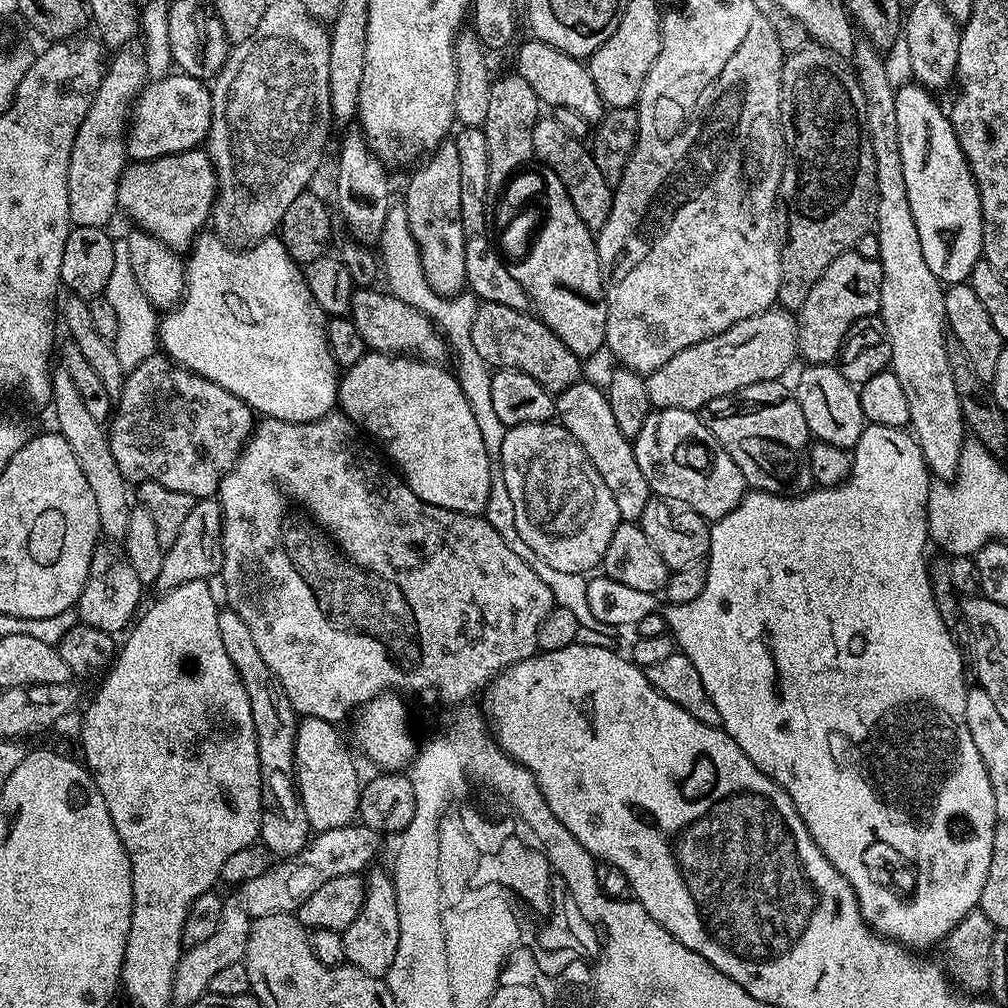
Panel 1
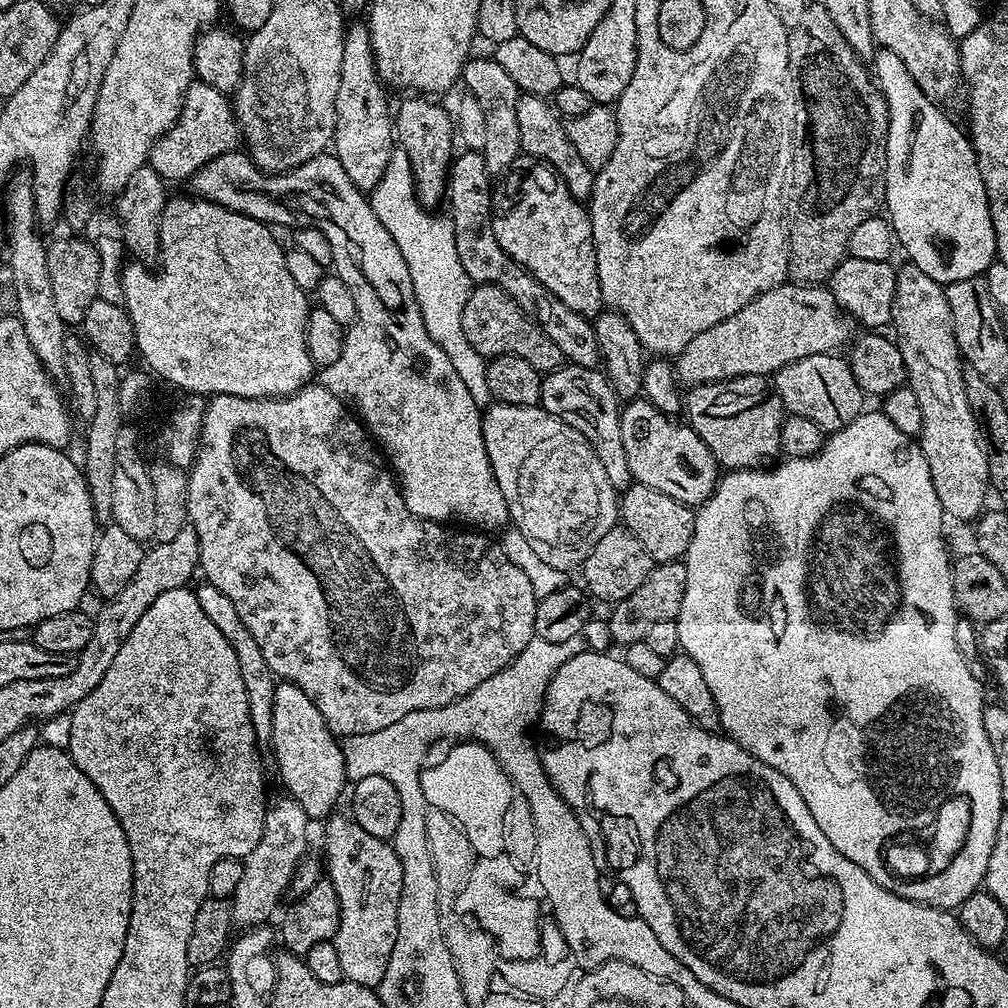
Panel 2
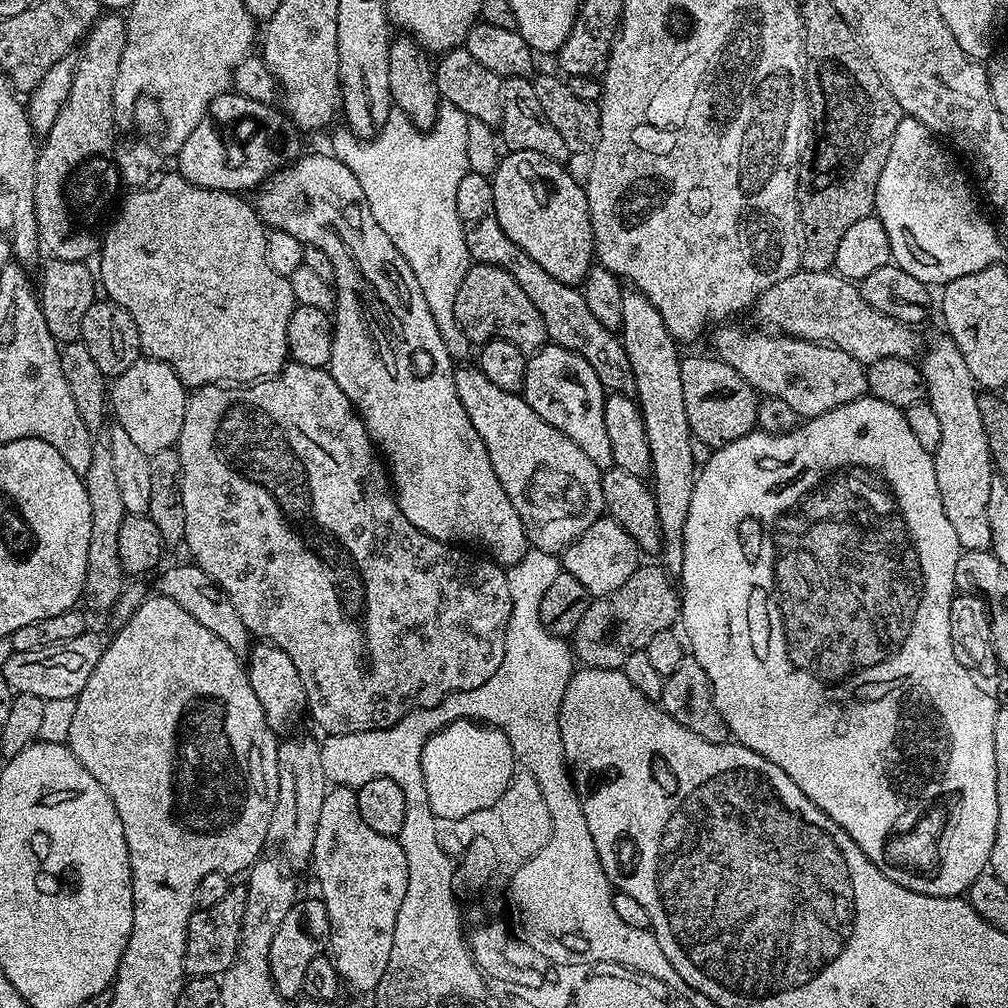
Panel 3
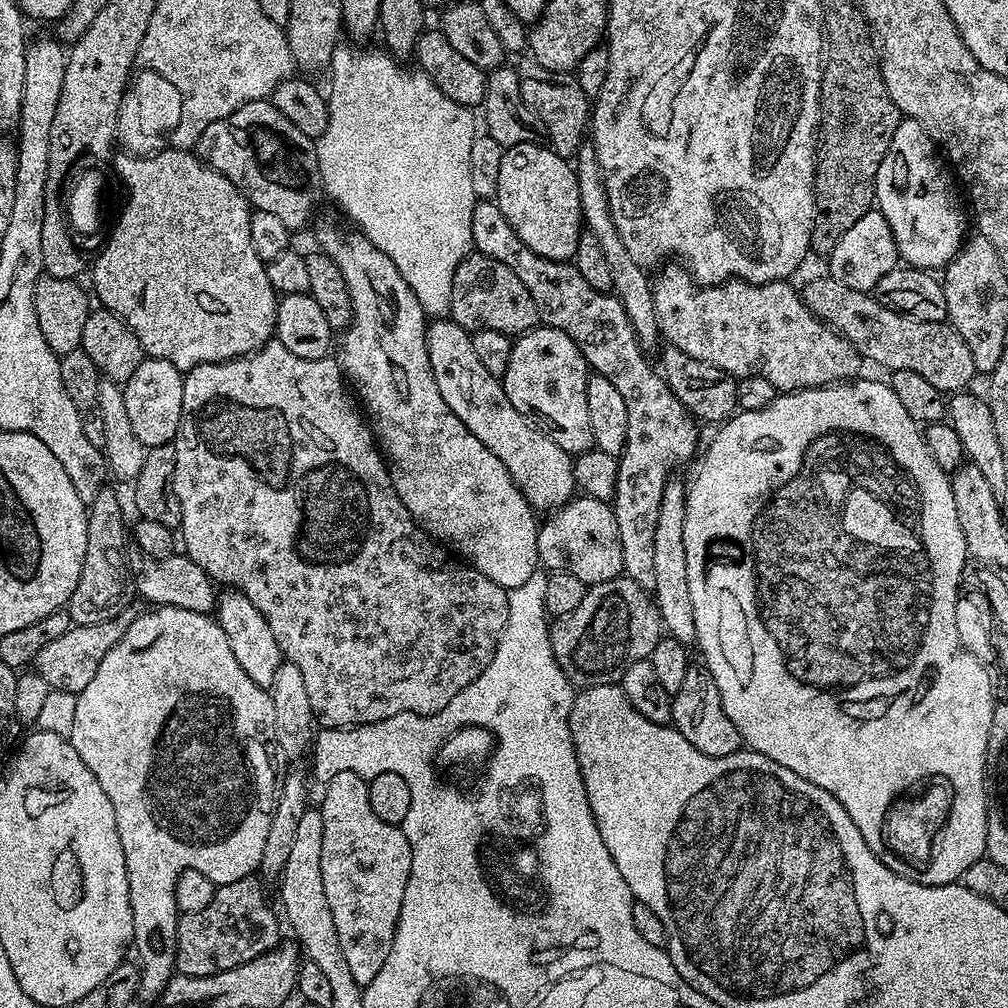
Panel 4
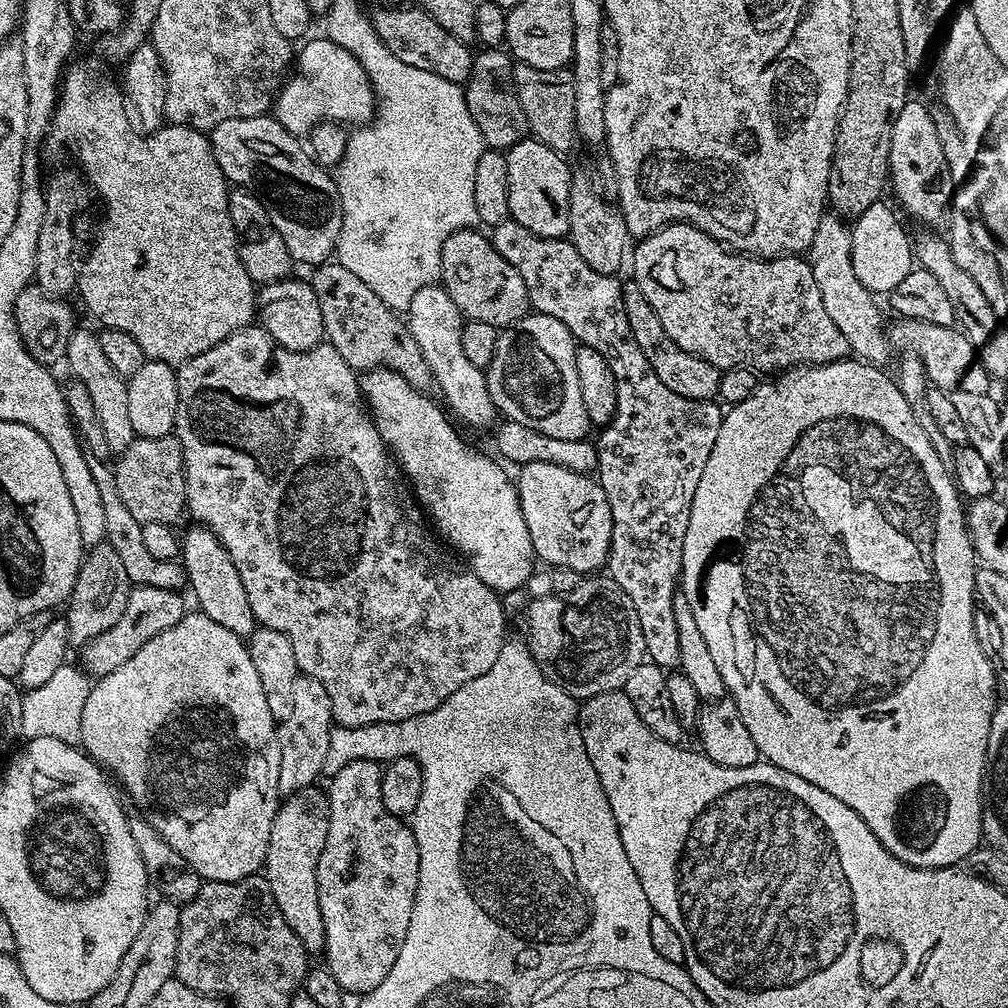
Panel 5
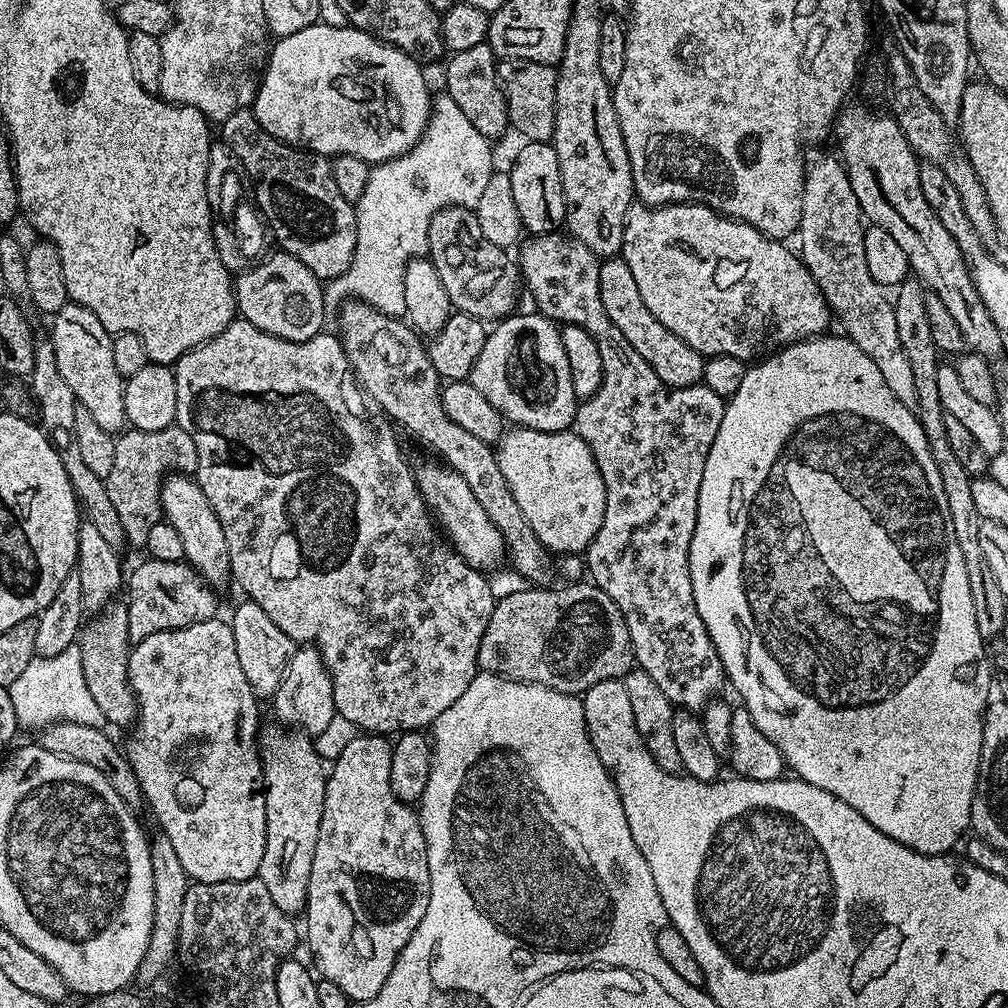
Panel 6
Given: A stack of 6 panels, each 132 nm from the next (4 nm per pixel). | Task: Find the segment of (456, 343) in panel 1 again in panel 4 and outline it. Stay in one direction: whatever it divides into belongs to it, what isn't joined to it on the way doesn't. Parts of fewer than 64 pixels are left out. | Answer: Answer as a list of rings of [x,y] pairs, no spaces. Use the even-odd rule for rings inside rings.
[[[347,42],[337,44],[330,65],[332,89],[326,92],[326,130],[315,141],[320,182],[365,238],[398,266],[398,274],[414,290],[425,317],[444,318],[452,310],[454,270],[473,251],[470,214],[478,197],[470,183],[470,146],[478,134],[478,120],[472,117],[473,109],[446,98],[425,72],[411,72],[400,64],[380,46],[351,48]]]

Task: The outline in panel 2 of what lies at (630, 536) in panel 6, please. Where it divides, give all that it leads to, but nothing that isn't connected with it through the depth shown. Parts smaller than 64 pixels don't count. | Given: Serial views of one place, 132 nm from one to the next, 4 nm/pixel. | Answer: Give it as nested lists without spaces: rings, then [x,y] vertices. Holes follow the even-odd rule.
[[[464,150],[453,159],[448,170],[446,181],[446,204],[452,207],[450,219],[454,230],[454,242],[458,246],[458,259],[462,267],[472,279],[473,285],[489,284],[498,286],[498,290],[506,290],[522,311],[539,326],[562,350],[565,361],[577,364],[583,368],[596,368],[601,363],[602,357],[598,350],[598,338],[592,329],[592,320],[587,316],[578,314],[566,306],[550,290],[542,286],[542,282],[535,280],[530,273],[518,262],[514,262],[498,246],[498,238],[494,238],[492,221],[492,184],[494,177],[486,170],[483,151]]]

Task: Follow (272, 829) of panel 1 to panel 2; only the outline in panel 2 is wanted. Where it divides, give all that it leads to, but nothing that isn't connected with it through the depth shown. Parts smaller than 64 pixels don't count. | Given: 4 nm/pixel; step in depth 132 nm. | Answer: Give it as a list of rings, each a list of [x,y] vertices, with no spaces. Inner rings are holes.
[[[207,582],[201,583],[195,589],[195,593],[198,598],[198,606],[202,606],[202,614],[206,614],[206,618],[210,618],[210,622],[214,622],[214,626],[218,626],[222,638],[226,638],[230,642],[230,646],[238,658],[238,674],[242,674],[242,686],[246,686],[246,698],[250,706],[250,722],[254,726],[256,742],[260,746],[267,745],[272,739],[272,703],[278,678],[270,670],[270,666],[266,666],[266,657],[263,656],[258,642],[254,642],[254,634],[250,634],[250,630],[246,630],[246,622],[242,622],[238,610],[234,610],[234,602],[230,602],[230,598],[226,598],[226,594],[222,594],[222,590],[218,590],[218,586]]]

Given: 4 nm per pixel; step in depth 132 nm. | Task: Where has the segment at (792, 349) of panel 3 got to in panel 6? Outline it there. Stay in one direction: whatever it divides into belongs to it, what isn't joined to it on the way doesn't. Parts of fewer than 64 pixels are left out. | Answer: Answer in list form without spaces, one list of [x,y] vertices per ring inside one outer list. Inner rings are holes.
[[[634,202],[628,207],[626,222],[624,223],[624,246],[622,255],[626,266],[630,266],[630,274],[634,274],[634,282],[642,293],[642,302],[666,330],[678,334],[686,346],[698,350],[700,355],[709,358],[714,356],[729,355],[745,362],[756,362],[765,355],[767,350],[779,350],[790,344],[798,344],[801,340],[813,340],[815,336],[823,336],[829,331],[830,309],[820,288],[814,282],[814,278],[808,273],[808,267],[800,259],[795,251],[787,248],[787,243],[774,240],[770,236],[764,236],[757,228],[744,224],[741,220],[731,220],[728,216],[721,216],[705,204],[661,204],[649,206],[643,202]]]

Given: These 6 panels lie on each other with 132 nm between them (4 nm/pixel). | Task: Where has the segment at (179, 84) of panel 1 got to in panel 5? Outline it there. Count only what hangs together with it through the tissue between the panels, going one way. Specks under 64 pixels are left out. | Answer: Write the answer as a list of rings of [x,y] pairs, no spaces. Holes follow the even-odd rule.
[[[275,115],[230,118],[211,129],[214,158],[229,185],[252,192],[268,207],[268,223],[286,242],[297,265],[325,263],[335,253],[342,230],[342,206],[329,169],[316,163],[313,153],[280,125]]]

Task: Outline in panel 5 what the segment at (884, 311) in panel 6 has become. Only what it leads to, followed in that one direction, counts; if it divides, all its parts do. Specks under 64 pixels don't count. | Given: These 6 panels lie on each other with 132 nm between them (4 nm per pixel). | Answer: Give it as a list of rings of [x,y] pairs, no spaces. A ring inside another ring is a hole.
[[[825,214],[818,222],[818,230],[814,234],[814,242],[810,242],[806,259],[814,270],[814,282],[818,282],[818,291],[822,294],[826,311],[834,321],[834,326],[842,330],[846,342],[850,342],[852,352],[861,361],[873,366],[884,366],[888,360],[888,352],[890,353],[886,328],[885,325],[880,325],[877,297],[869,292],[854,274],[854,266],[851,265],[849,225],[835,214]]]

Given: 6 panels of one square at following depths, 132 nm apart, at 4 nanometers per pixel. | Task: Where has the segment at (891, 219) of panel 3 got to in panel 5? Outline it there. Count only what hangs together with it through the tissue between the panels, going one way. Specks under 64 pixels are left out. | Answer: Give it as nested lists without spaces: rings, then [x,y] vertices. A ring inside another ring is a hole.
[[[910,98],[902,106],[898,118],[894,122],[894,134],[890,138],[890,158],[888,159],[888,180],[890,192],[896,195],[896,200],[916,220],[921,220],[924,226],[936,226],[948,215],[948,206],[952,203],[954,181],[946,166],[946,154],[942,154],[942,142],[938,142],[936,116],[922,101]]]

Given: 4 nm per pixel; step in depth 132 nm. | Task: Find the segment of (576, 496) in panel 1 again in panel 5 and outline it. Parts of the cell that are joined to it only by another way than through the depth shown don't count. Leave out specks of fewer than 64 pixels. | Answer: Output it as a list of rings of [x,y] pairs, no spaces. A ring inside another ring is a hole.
[[[439,283],[418,290],[418,294],[414,294],[414,302],[410,302],[408,307],[406,323],[408,333],[414,342],[418,342],[418,350],[422,350],[422,358],[426,358],[426,366],[430,366],[435,387],[440,387],[444,395],[443,403],[454,416],[456,414],[455,419],[465,420],[472,428],[491,429],[497,423],[498,413],[490,398],[488,377],[485,369],[474,366],[474,362],[462,354],[462,330],[466,317],[460,313],[458,306],[454,306],[454,298],[450,298]]]

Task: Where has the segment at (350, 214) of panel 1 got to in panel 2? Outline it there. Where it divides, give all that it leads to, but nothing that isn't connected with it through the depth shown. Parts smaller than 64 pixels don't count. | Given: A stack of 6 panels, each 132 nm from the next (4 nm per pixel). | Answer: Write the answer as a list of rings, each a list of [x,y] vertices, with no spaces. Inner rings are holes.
[[[349,23],[344,32],[342,46],[342,69],[344,80],[338,78],[338,94],[336,95],[336,134],[334,137],[334,154],[338,162],[342,162],[342,170],[346,170],[350,182],[365,194],[370,194],[382,182],[382,174],[386,174],[386,162],[390,162],[394,151],[394,116],[388,112],[388,100],[384,97],[386,85],[376,72],[376,59],[370,42],[367,23]]]

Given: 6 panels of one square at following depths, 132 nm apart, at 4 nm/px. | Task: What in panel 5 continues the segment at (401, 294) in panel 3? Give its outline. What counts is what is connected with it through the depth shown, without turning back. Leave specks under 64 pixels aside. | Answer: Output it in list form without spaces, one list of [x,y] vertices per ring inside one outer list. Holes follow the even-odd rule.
[[[369,370],[359,377],[359,381],[365,405],[372,413],[372,420],[380,432],[382,442],[406,477],[419,507],[428,508],[427,515],[430,520],[432,515],[431,523],[435,531],[463,557],[472,572],[478,574],[478,578],[482,578],[482,582],[486,582],[486,586],[493,588],[496,593],[505,594],[522,587],[532,576],[534,553],[530,530],[526,530],[526,518],[522,518],[520,496],[516,493],[513,477],[504,473],[505,465],[495,464],[490,457],[474,452],[470,445],[464,444],[449,413],[439,403],[436,405],[428,394],[406,382],[402,374]]]

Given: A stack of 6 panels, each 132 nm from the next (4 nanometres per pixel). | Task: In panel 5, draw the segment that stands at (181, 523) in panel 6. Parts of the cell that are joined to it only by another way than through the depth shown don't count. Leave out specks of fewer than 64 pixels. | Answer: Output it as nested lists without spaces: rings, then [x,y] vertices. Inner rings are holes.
[[[192,526],[188,533],[183,533],[182,563],[187,587],[192,587],[196,595],[195,607],[199,611],[239,636],[247,638],[256,631],[258,625],[250,610],[250,598],[246,598],[246,586],[242,586],[242,578],[238,578],[238,570],[234,570],[230,554],[226,554],[222,542],[218,542],[209,528]]]

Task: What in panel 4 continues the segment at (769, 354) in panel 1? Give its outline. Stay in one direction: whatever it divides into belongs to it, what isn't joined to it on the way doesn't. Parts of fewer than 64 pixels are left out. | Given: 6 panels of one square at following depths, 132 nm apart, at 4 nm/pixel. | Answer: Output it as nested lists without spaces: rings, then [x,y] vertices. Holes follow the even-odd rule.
[[[828,274],[810,281],[802,288],[802,295],[804,305],[835,332],[842,333],[865,361],[873,360],[892,372],[914,370],[914,374],[922,374],[930,386],[945,394],[965,391],[971,385],[968,383],[977,379],[970,346],[962,342],[962,338],[947,322],[916,320],[903,312],[890,310],[879,304],[875,295],[844,286]]]

